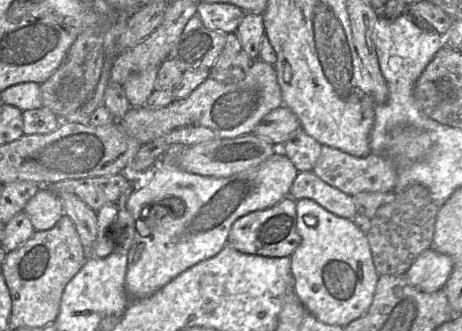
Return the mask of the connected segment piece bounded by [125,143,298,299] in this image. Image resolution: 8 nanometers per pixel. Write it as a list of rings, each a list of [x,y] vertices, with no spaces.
[[[179,143],[168,145],[161,160],[151,167],[155,170],[153,179],[134,192],[127,201],[127,209],[135,222],[133,243],[127,252],[125,279],[126,291],[132,299],[151,296],[188,268],[217,255],[227,244],[233,223],[253,211],[270,208],[288,196],[298,174],[294,164],[281,151],[275,152],[259,165],[229,177],[214,178],[194,174],[176,164],[186,148]]]

